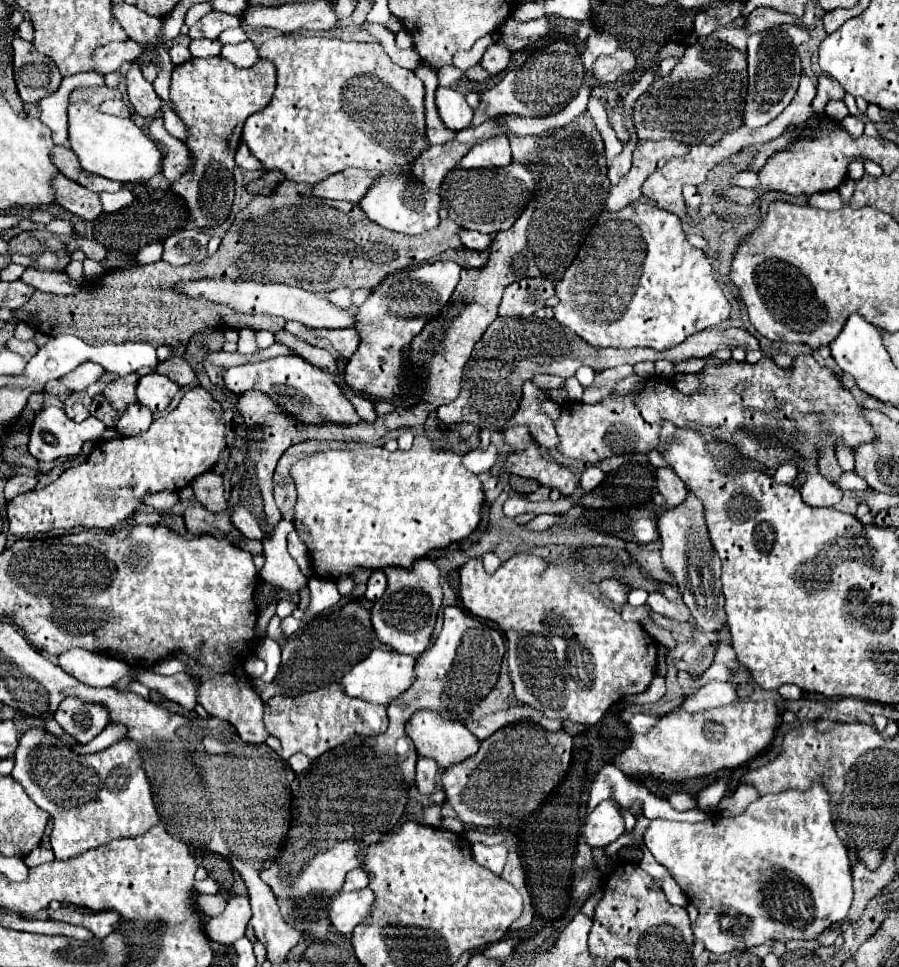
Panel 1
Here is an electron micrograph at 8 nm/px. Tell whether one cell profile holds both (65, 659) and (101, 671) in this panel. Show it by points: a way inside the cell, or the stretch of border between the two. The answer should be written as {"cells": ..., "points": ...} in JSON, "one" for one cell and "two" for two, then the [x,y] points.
{"cells":"one","points":[[100,677]]}

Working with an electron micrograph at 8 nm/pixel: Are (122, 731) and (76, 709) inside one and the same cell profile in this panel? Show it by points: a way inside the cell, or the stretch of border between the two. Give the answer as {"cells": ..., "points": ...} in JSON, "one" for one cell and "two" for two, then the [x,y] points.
{"cells":"two","points":[[79,743],[87,744],[98,734],[101,734],[102,730],[111,723]]}

